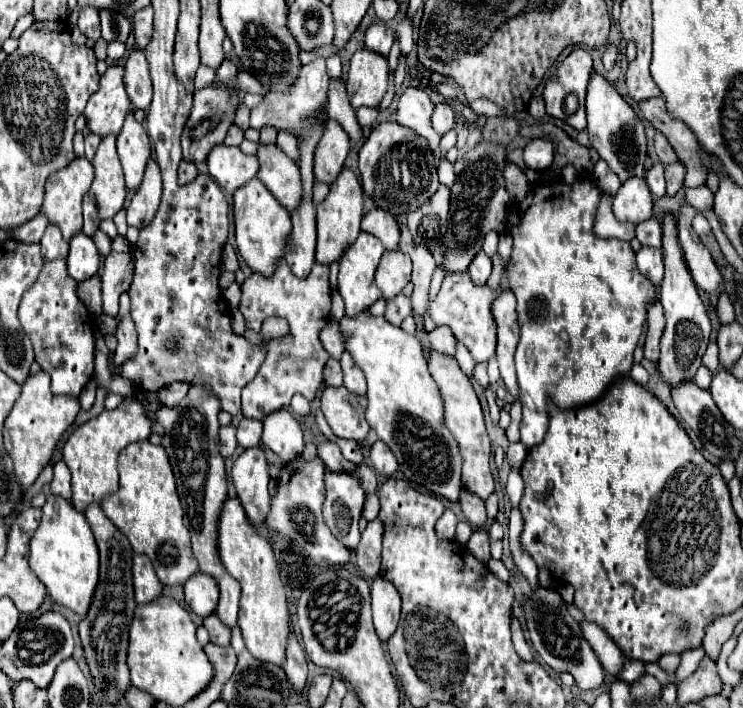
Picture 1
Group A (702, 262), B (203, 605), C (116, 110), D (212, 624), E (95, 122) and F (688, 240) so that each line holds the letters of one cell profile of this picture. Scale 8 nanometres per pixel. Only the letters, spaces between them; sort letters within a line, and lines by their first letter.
A F
B
C E
D

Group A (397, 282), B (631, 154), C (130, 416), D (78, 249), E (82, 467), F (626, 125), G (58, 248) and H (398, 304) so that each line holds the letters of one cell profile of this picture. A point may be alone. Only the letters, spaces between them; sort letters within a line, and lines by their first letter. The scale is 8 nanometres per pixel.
A
B F
C E
D
G
H

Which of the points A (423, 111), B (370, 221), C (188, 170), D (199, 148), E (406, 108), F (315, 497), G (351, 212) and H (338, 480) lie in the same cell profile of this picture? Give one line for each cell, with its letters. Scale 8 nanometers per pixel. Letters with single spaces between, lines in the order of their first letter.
A E
B
C
D
F
G
H

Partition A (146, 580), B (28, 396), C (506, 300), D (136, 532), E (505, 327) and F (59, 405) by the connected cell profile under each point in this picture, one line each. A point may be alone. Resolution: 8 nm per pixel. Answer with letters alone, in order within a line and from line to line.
A
B F
C E
D

